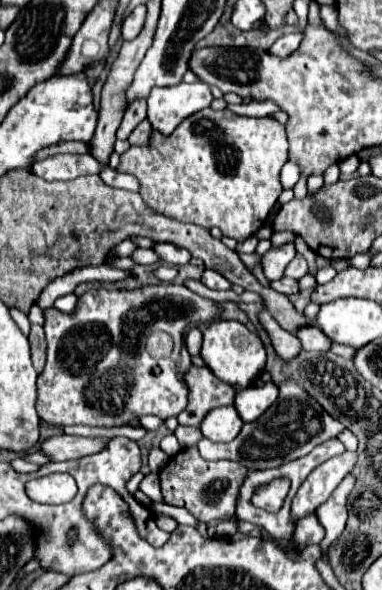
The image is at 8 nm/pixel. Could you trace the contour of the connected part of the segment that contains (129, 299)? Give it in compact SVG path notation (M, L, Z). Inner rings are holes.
M145 285L145 287L139 287L139 289L105 289L105 287L99 287L99 289L89 289L85 295L79 297L79 303L75 307L73 313L63 313L55 307L49 307L45 309L45 337L47 337L47 363L45 363L45 369L43 373L37 377L37 413L39 417L49 423L49 425L57 425L57 427L65 427L65 425L97 425L97 427L121 427L121 425L127 425L127 423L133 423L137 421L139 417L143 415L157 415L161 419L167 419L167 417L177 417L177 413L181 413L187 403L189 403L189 385L185 381L185 375L189 371L189 367L193 365L191 363L191 357L187 355L185 351L185 333L189 329L195 329L195 327L201 327L201 325L207 325L207 323L213 323L217 321L221 315L221 307L217 301L211 301L207 297L201 297L197 293L193 293L191 289L187 289L185 285ZM149 331L167 331L173 341L175 341L175 347L173 347L173 353L171 357L165 357L165 359L153 359L151 355L147 355L147 351L143 349L143 343L145 343L145 337L149 335Z

